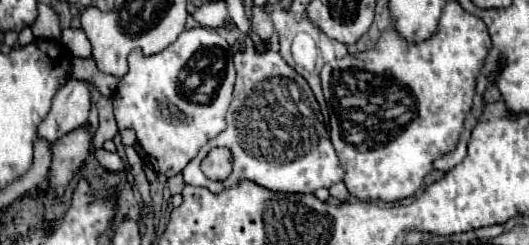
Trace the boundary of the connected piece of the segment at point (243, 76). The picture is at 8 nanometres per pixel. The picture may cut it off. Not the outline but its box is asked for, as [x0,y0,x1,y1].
[183,39,343,193]

